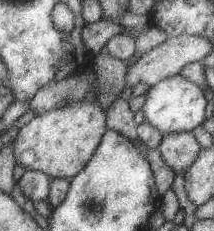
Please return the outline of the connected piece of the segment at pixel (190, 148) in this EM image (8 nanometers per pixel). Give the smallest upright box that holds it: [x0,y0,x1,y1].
[157,131,198,174]

